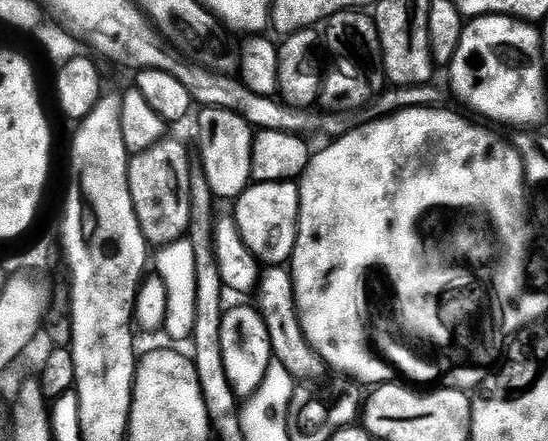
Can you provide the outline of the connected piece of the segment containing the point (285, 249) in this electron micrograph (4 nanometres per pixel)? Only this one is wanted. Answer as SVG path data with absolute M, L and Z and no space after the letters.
M250 183L242 196L235 201L235 219L239 234L262 265L285 266L292 261L293 247L297 241L297 219L301 205L301 190L296 183L259 184Z

